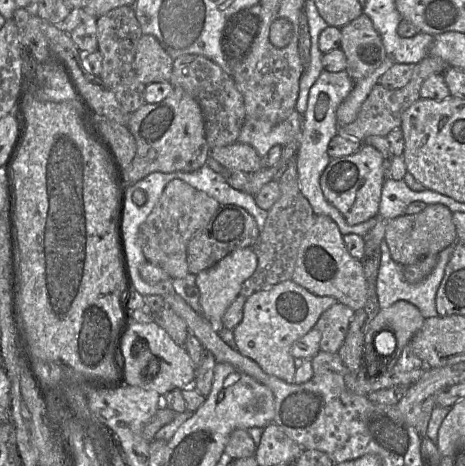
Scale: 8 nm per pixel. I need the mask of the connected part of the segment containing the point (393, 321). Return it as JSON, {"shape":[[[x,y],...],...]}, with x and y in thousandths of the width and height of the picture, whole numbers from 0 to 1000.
{"shape":[[[858,644],[839,659],[817,663],[809,680],[794,693],[781,738],[778,783],[800,785],[794,775],[798,734],[819,710],[839,710],[852,727],[852,745],[837,773],[847,768],[847,790],[860,768],[867,749],[886,723],[903,708],[914,682],[903,665],[882,648]]]}

